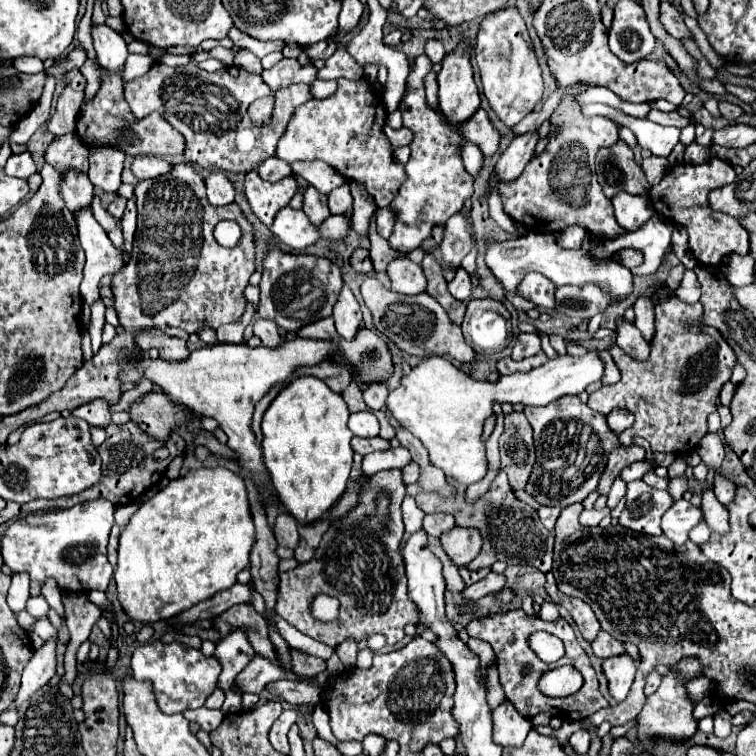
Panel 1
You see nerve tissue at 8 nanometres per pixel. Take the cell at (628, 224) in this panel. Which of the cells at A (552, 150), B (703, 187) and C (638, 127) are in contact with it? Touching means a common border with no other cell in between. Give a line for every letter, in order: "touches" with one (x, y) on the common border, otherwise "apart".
A: touches (616, 221)
B: touches (650, 202)
C: apart

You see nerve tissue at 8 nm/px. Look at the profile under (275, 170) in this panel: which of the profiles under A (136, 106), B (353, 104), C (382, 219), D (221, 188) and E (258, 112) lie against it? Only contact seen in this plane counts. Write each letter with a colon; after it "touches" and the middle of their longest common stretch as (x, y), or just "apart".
A: touches (264, 160)
B: touches (282, 159)
C: apart
D: apart
E: apart

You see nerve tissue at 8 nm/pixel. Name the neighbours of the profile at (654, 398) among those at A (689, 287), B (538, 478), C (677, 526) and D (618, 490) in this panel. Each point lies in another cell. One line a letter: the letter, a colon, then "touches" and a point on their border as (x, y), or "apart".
A: touches (684, 301)
B: touches (595, 410)
C: apart
D: apart

